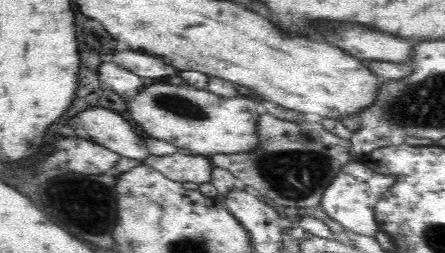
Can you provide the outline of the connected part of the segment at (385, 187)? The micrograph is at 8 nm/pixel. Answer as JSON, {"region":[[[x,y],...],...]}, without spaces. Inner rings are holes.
{"region":[[[351,160],[340,168],[340,172],[334,176],[334,180],[324,190],[320,208],[328,218],[340,223],[344,229],[351,230],[364,236],[375,236],[380,230],[375,219],[376,203],[388,192],[395,183],[393,176],[374,172],[368,165],[359,160]]]}

